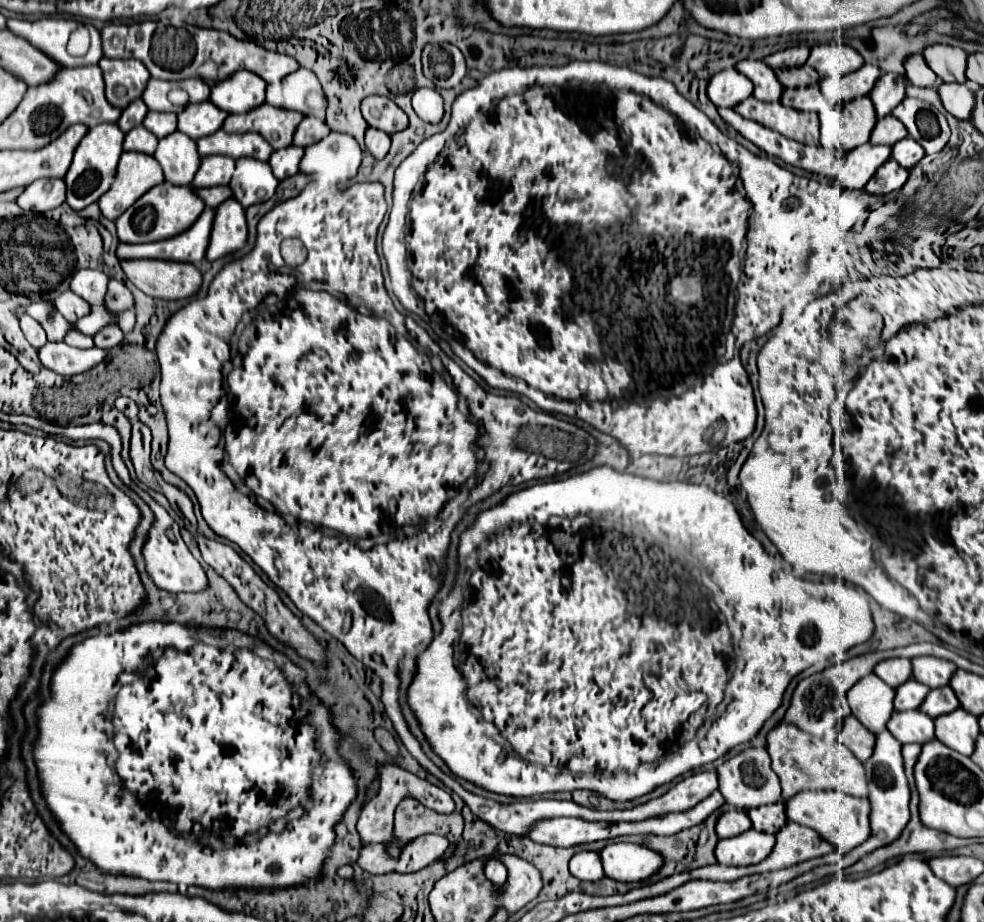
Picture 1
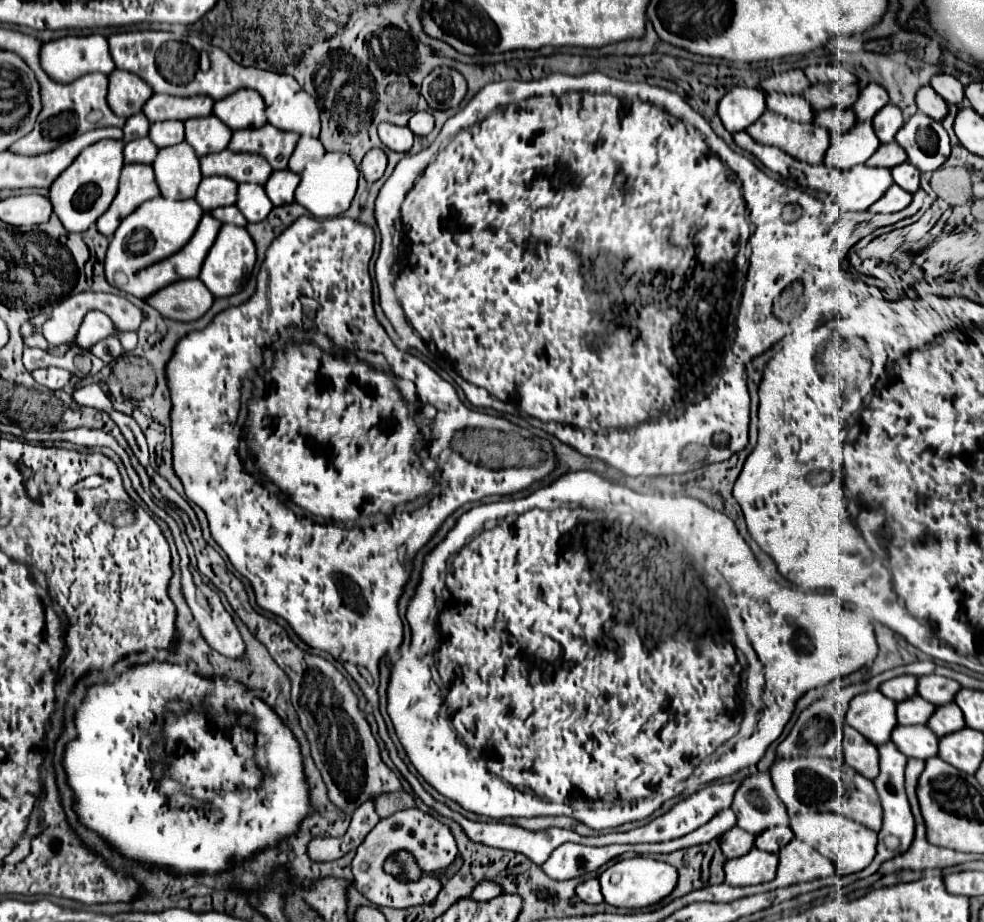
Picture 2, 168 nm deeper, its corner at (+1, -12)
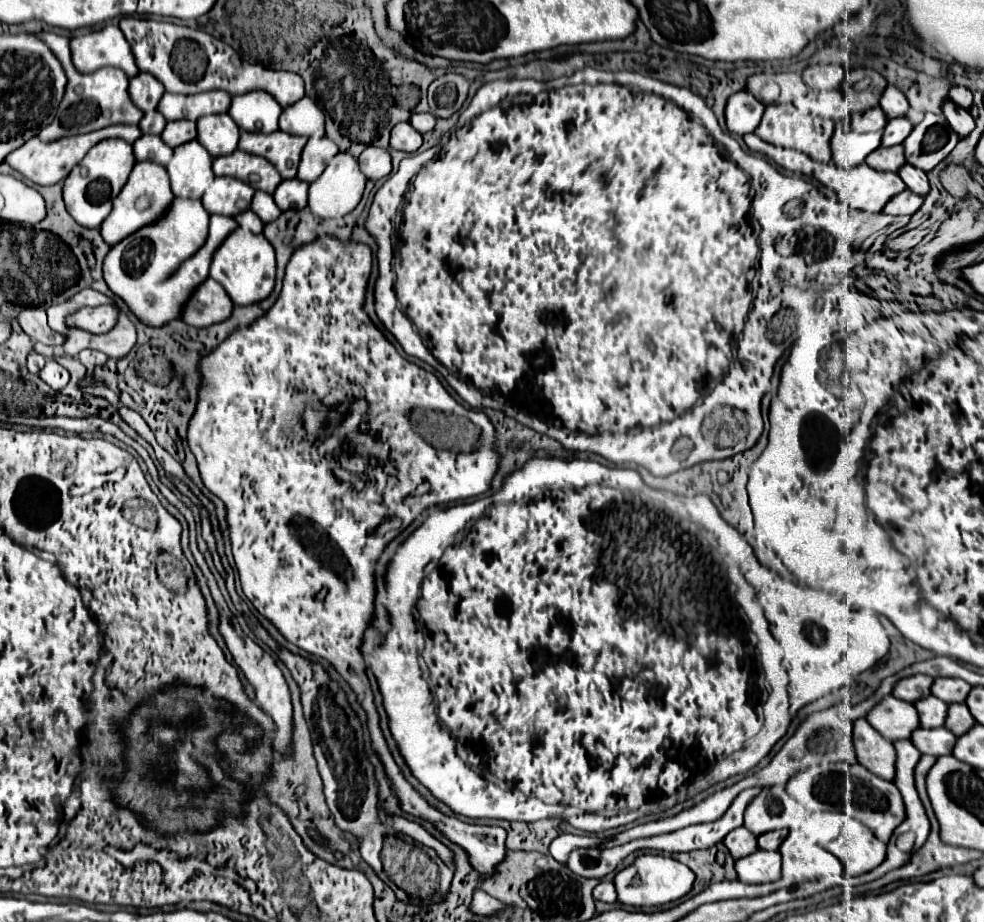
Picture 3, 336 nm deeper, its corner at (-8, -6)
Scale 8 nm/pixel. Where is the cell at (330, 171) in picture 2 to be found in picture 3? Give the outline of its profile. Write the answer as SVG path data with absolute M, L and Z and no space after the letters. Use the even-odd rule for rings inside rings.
M338 153L328 167L324 169L324 173L310 183L310 197L308 197L308 209L322 217L322 219L338 219L344 217L346 213L350 213L358 201L362 199L364 193L364 185L366 185L366 177L362 175L358 161L350 155L350 153Z

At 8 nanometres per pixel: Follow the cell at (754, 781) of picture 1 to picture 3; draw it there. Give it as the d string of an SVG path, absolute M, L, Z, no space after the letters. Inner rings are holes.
M768 787L746 807L744 827L756 837L776 829L790 829L798 811L802 811L802 805L782 787Z

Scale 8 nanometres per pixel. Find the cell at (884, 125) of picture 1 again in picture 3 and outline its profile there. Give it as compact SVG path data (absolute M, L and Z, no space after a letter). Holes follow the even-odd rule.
M896 145L896 147L878 147L878 151L872 151L868 157L866 157L866 163L874 169L880 169L880 171L898 171L906 159L904 159L904 149L902 145Z

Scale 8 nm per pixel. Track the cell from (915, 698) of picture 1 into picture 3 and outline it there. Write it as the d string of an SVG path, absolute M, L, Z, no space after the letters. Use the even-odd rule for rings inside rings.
M930 695L928 699L920 699L918 703L914 703L920 715L920 725L926 729L934 729L934 727L942 727L946 721L946 711L948 705L944 701L940 701L938 697Z

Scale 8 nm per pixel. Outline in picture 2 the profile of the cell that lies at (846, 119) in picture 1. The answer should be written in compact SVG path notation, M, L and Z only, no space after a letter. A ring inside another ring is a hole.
M859 121L849 133L833 133L831 145L825 153L825 165L837 169L851 169L865 163L879 147L879 139L869 121Z

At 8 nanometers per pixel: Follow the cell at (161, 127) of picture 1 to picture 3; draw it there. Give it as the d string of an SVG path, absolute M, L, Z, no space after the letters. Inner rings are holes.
M170 121L162 133L162 139L168 147L178 147L196 139L196 123L192 121Z

